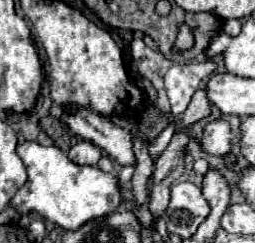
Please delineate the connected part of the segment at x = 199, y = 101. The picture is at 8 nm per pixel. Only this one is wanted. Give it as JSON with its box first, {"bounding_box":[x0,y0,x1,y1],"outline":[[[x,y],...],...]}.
{"bounding_box":[183,88,211,128],"outline":[[[199,88],[199,90],[193,94],[193,98],[191,98],[191,102],[189,102],[187,110],[185,110],[185,118],[183,118],[185,128],[189,128],[193,122],[203,120],[203,118],[209,116],[209,114],[211,114],[211,104],[207,102],[205,90]]]}

